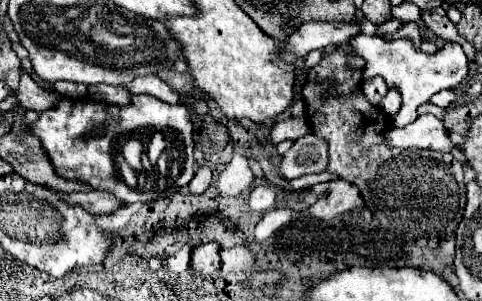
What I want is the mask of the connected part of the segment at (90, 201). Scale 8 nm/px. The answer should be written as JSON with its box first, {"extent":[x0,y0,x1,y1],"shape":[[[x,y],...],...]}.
{"extent":[64,190,124,214],"shape":[[[92,190],[88,194],[82,194],[82,192],[80,194],[66,194],[64,200],[68,204],[80,204],[92,214],[112,214],[124,206],[124,202],[118,202],[118,198],[114,194],[108,194],[102,190]]]}

